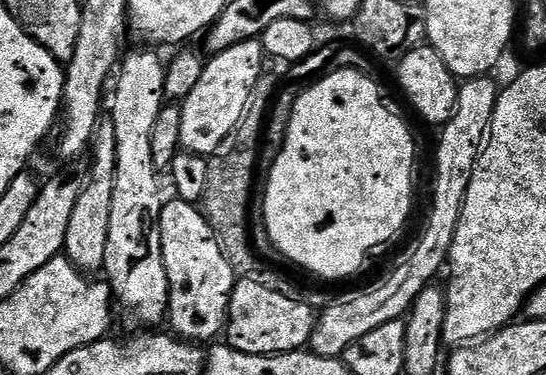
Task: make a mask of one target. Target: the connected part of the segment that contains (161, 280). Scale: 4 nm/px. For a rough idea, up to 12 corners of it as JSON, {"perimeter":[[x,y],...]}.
{"perimeter":[[153,49],[119,63],[115,193],[103,268],[137,329],[169,313],[151,133]]}

